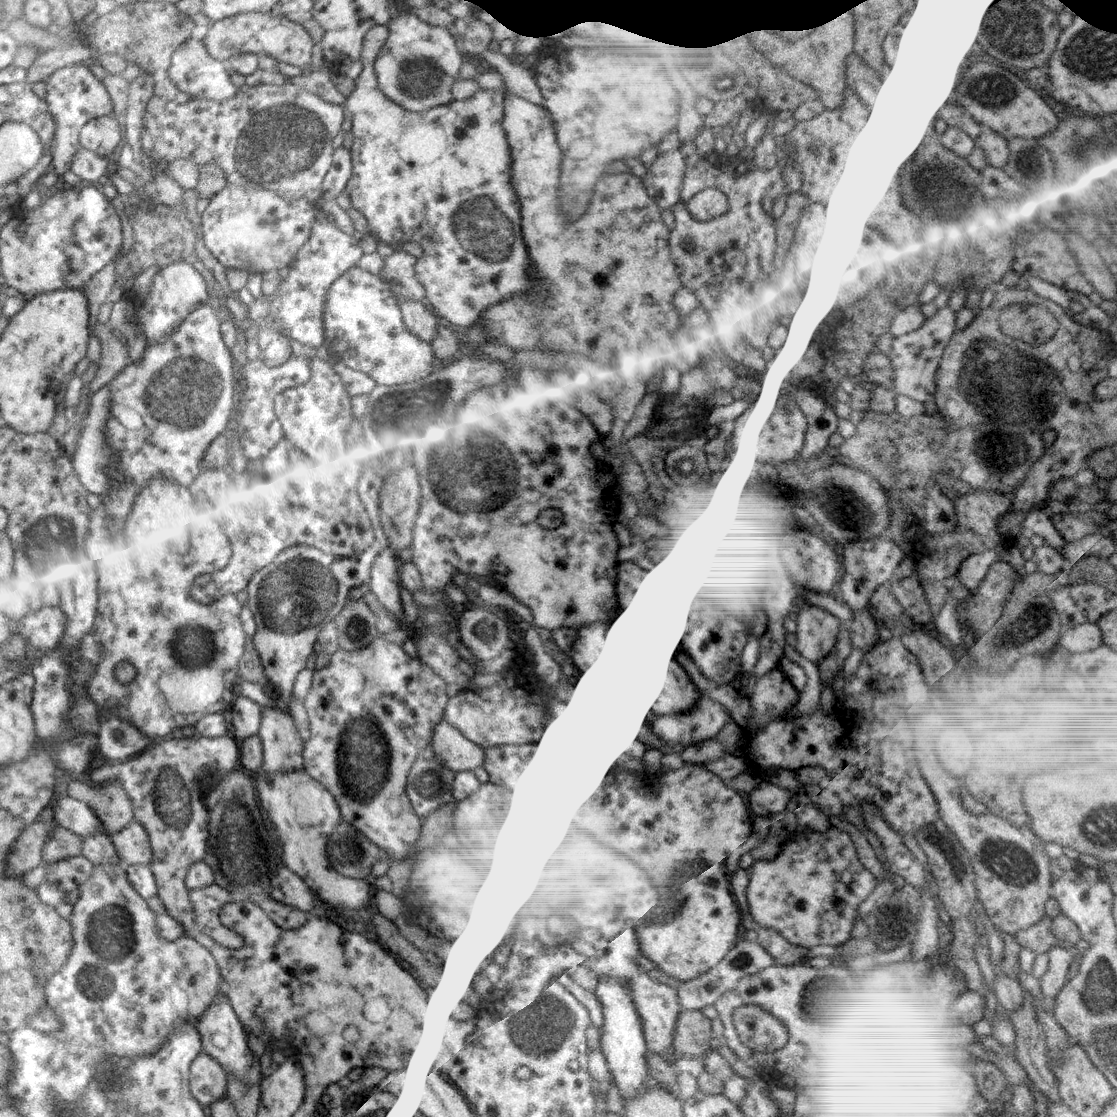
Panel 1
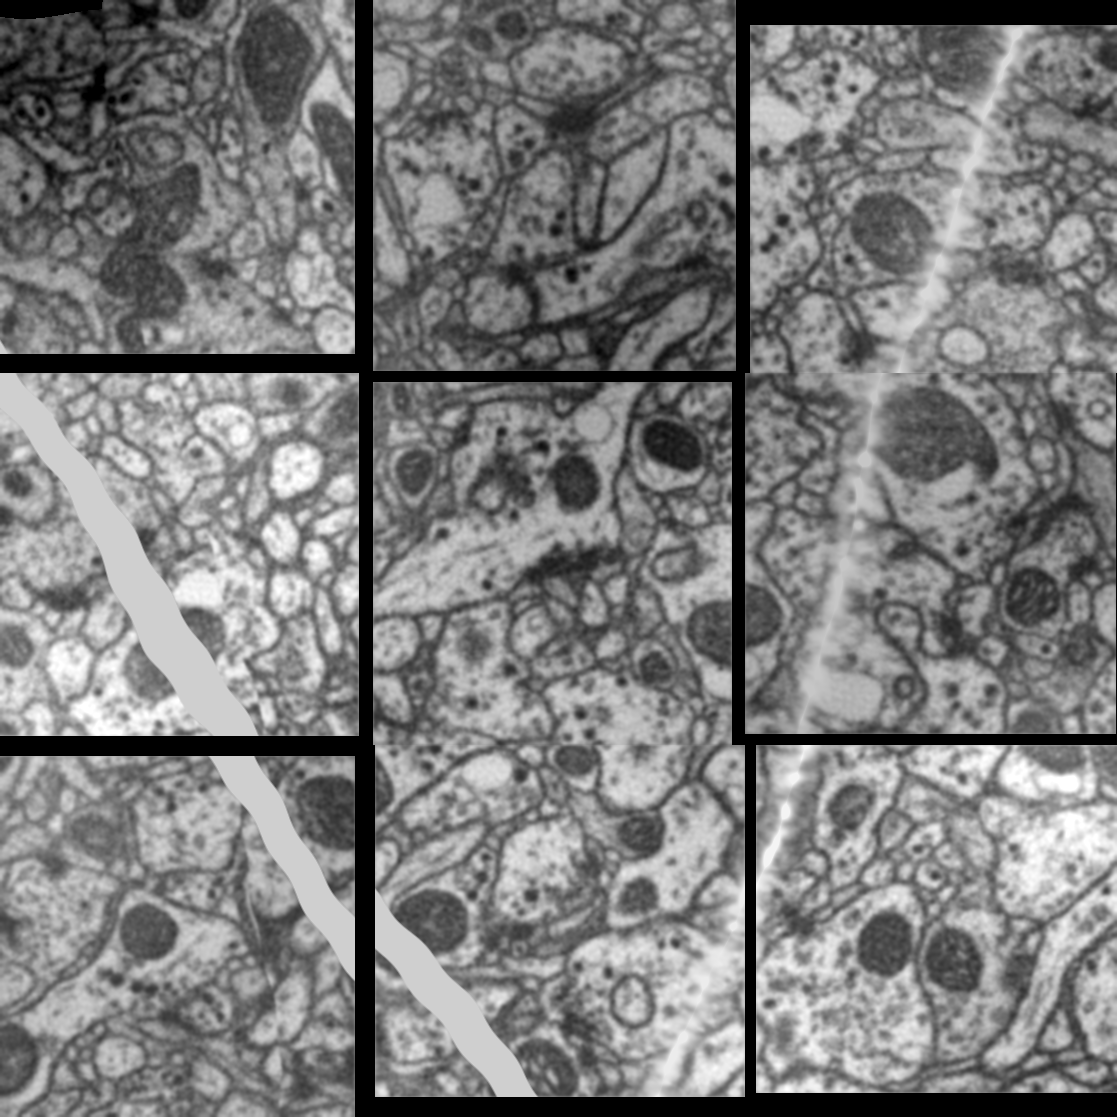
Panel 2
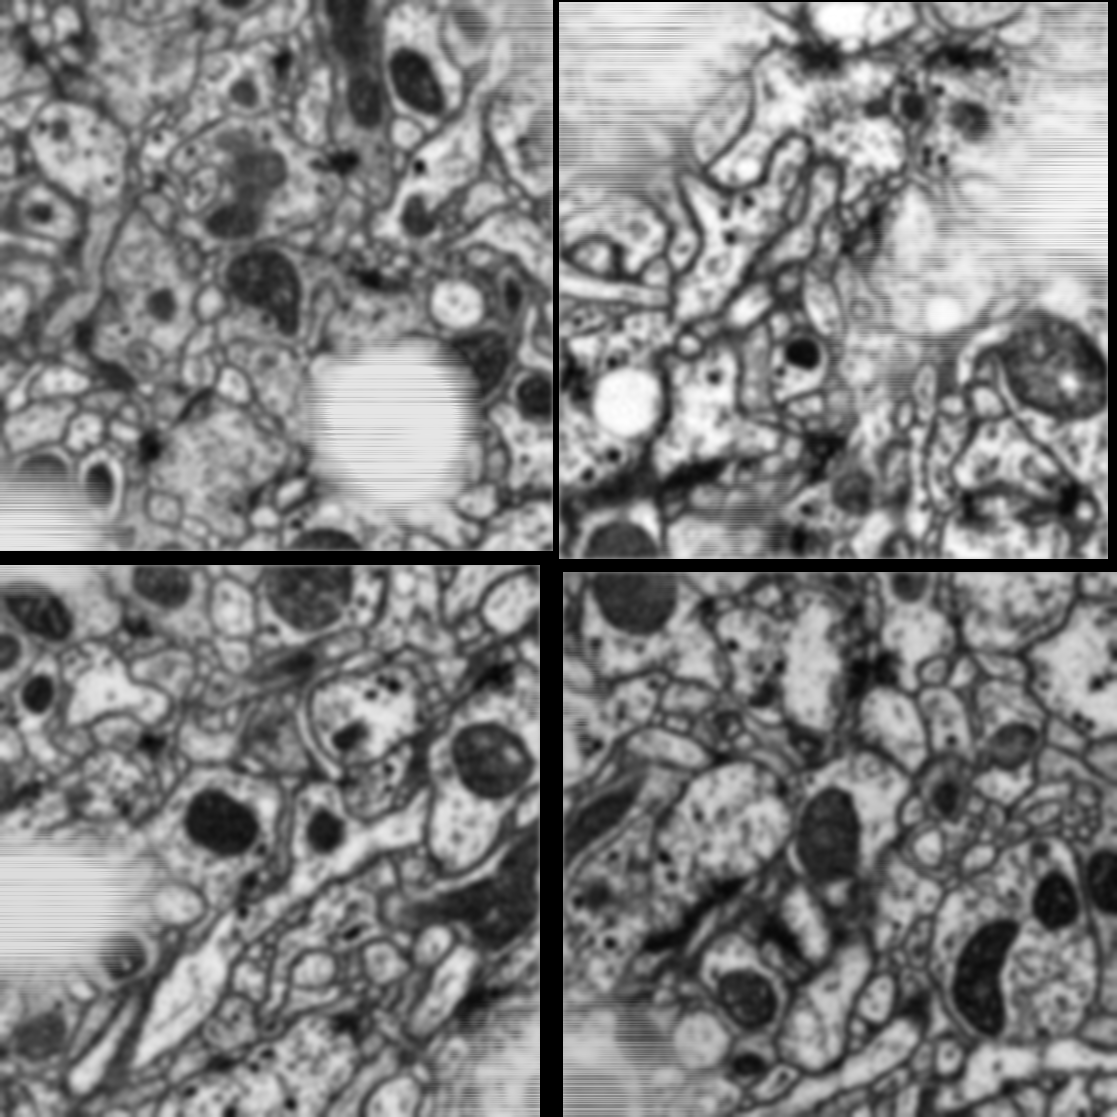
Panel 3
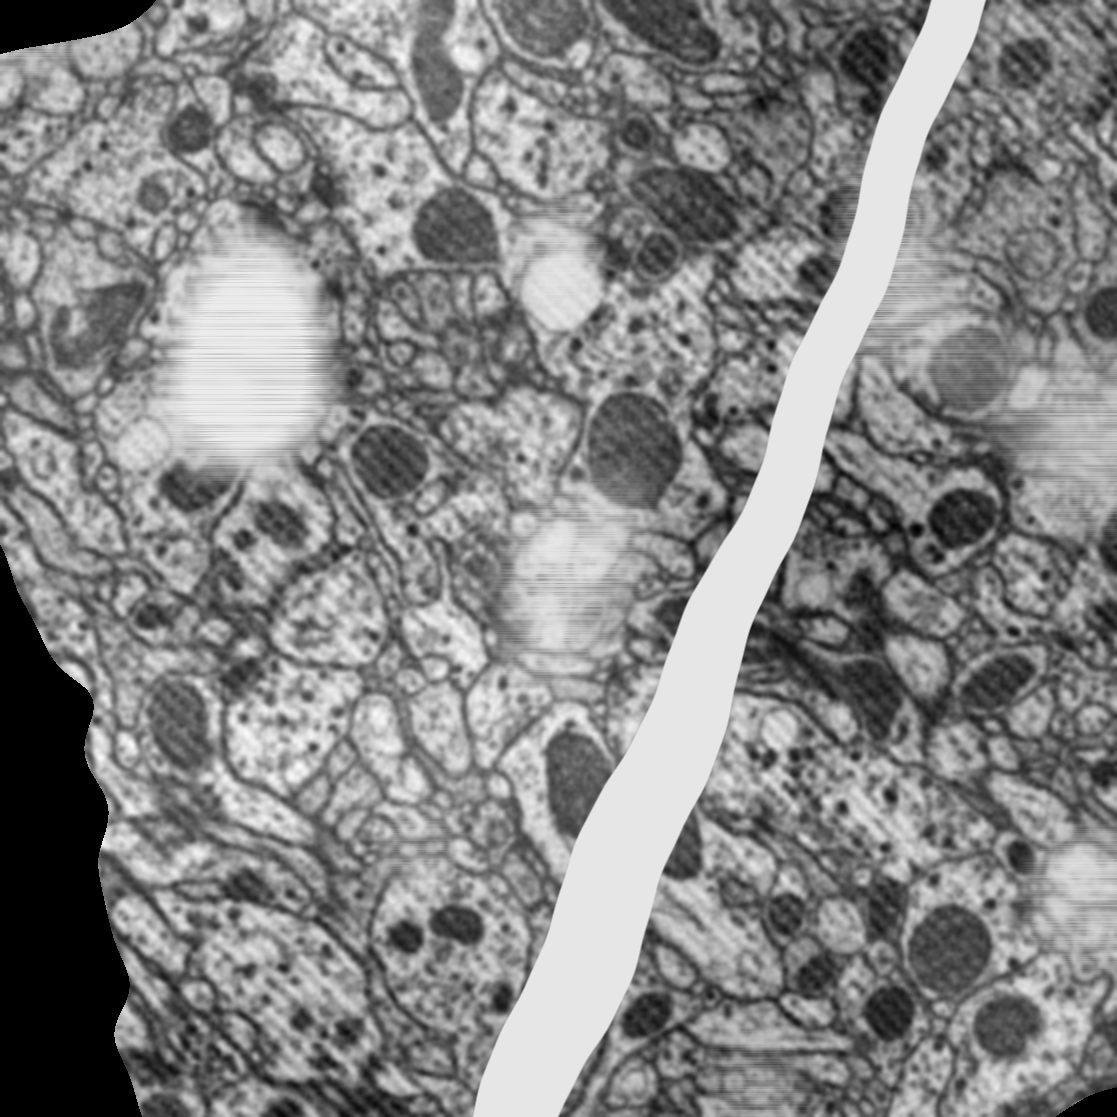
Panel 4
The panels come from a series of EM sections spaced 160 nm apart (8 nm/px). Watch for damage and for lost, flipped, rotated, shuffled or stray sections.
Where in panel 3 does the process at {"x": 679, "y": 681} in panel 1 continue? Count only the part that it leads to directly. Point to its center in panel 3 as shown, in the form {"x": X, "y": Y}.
{"x": 514, "y": 603}

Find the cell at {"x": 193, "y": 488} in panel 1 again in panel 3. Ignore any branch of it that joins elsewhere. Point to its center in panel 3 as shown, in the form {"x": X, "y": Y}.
{"x": 988, "y": 404}

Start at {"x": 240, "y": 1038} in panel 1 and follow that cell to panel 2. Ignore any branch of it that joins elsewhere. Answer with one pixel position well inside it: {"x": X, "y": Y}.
{"x": 728, "y": 1052}

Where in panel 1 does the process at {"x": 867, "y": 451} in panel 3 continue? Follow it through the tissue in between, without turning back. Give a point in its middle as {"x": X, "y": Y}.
{"x": 314, "y": 416}

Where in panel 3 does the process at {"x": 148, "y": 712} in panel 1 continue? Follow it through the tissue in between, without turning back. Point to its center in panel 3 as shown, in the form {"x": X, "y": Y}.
{"x": 1012, "y": 586}

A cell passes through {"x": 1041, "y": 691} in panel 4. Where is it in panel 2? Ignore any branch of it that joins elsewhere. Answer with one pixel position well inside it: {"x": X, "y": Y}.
{"x": 213, "y": 1084}

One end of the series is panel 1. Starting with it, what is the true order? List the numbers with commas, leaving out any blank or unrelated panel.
1, 2, 3, 4

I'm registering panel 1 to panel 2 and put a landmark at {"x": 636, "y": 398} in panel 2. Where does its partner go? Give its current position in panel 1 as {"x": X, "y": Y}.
{"x": 451, "y": 369}

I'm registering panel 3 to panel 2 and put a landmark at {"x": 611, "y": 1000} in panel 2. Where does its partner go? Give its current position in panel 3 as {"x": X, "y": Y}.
{"x": 809, "y": 926}

